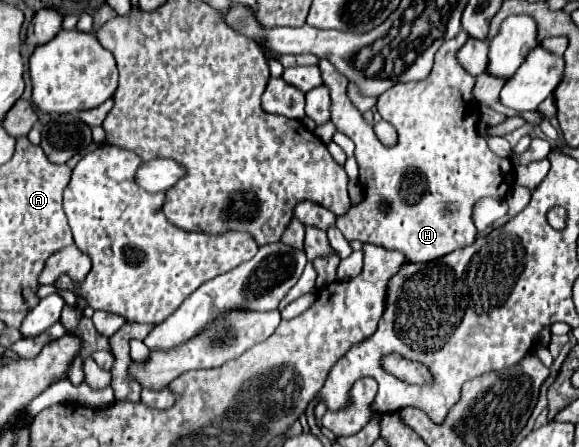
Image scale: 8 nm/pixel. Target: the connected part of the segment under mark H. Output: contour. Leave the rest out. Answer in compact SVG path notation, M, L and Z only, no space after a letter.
M460 30L460 34L458 34L456 38L444 42L444 44L440 46L440 50L436 52L432 74L430 74L424 82L396 84L396 86L392 86L390 90L386 90L384 94L378 96L378 112L380 112L380 116L382 116L386 122L390 122L390 124L396 128L396 132L398 132L398 142L396 142L396 146L390 146L390 148L384 146L382 142L378 142L378 138L373 130L373 125L367 123L364 118L362 118L362 113L360 113L348 98L347 86L349 81L346 80L346 76L340 74L328 60L320 60L320 62L318 62L322 80L324 80L324 84L328 86L330 91L331 121L335 125L336 130L340 130L342 134L346 134L346 136L356 144L356 162L358 162L358 168L360 168L360 178L358 178L358 180L360 180L360 184L362 184L362 188L364 188L364 194L366 194L362 204L358 204L356 208L350 208L348 214L344 214L344 216L340 216L340 218L336 220L336 227L344 234L344 238L348 238L348 240L360 240L360 242L364 242L364 244L376 244L376 246L382 246L382 248L388 248L388 250L404 250L404 254L408 254L408 260L410 260L410 262L432 262L432 260L438 260L438 258L442 258L442 256L458 250L458 248L466 248L466 246L470 246L470 244L476 240L476 228L474 228L474 222L472 222L472 206L474 206L480 198L484 198L484 196L506 196L506 192L510 190L510 186L512 186L512 164L510 164L508 158L498 158L498 156L488 148L486 140L478 134L480 108L478 108L476 98L472 96L474 76L468 74L468 72L462 68L462 64L458 62L458 58L456 58L460 46L464 46L468 38L470 38L470 34L468 34L466 30Z

